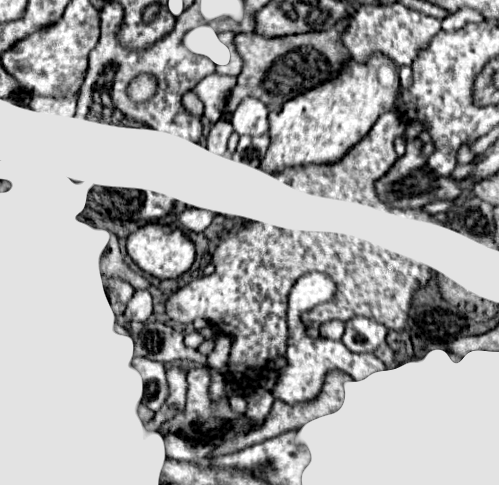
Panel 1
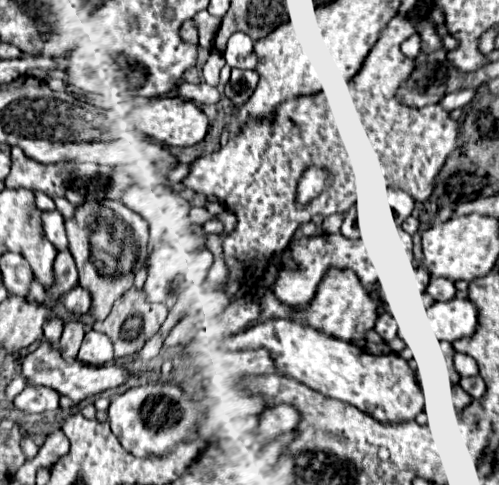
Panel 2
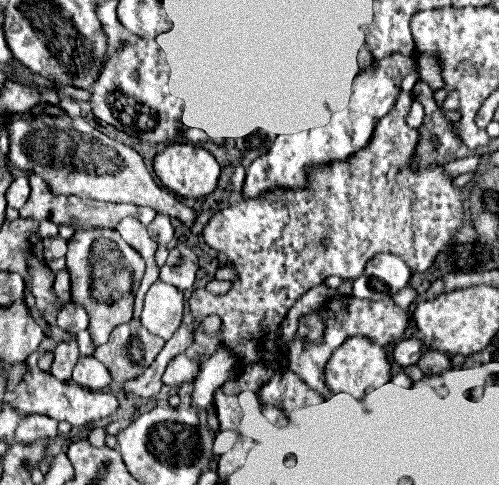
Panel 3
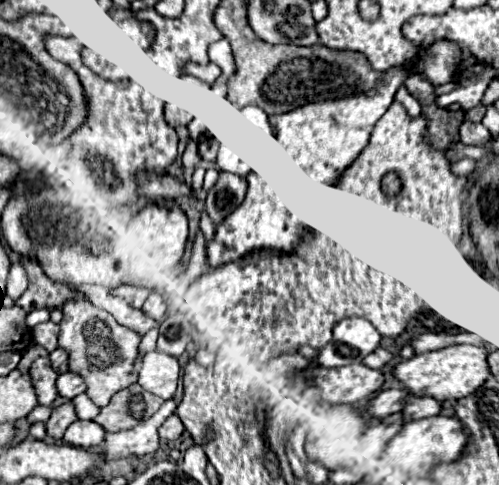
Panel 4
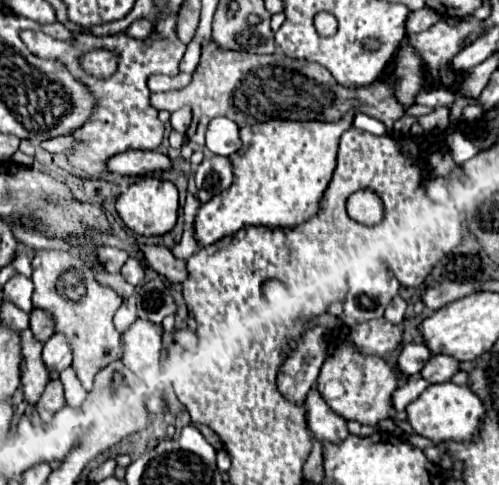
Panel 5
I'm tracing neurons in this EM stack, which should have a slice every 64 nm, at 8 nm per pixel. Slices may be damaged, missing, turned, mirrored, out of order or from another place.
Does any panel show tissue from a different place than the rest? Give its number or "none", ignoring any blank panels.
none

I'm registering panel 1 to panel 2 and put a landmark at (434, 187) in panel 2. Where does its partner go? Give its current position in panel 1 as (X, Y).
(415, 323)

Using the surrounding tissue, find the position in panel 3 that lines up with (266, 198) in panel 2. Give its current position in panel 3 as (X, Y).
(275, 255)

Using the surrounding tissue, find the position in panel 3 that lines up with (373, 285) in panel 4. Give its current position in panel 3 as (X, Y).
(408, 220)

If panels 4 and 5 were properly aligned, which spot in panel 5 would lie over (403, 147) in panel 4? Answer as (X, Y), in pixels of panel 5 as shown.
(370, 172)

